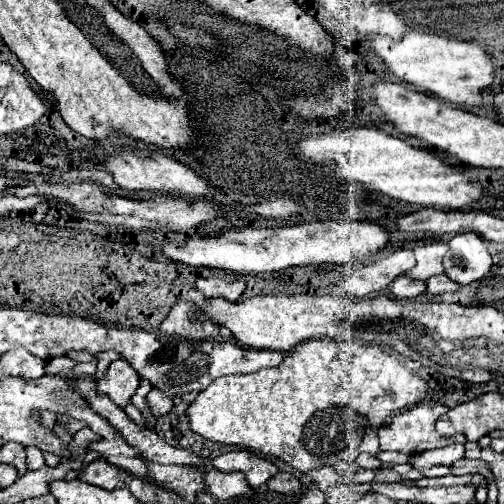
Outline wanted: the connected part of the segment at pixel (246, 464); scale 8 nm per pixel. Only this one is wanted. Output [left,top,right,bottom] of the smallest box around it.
[212,450,278,488]

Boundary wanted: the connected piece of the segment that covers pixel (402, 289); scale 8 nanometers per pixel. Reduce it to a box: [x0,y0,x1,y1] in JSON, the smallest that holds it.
[390,276,426,300]

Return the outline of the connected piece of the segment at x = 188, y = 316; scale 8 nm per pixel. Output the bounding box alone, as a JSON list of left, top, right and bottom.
[162,300,218,340]

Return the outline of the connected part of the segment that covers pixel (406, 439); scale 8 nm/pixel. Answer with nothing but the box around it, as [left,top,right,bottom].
[380,402,446,452]

